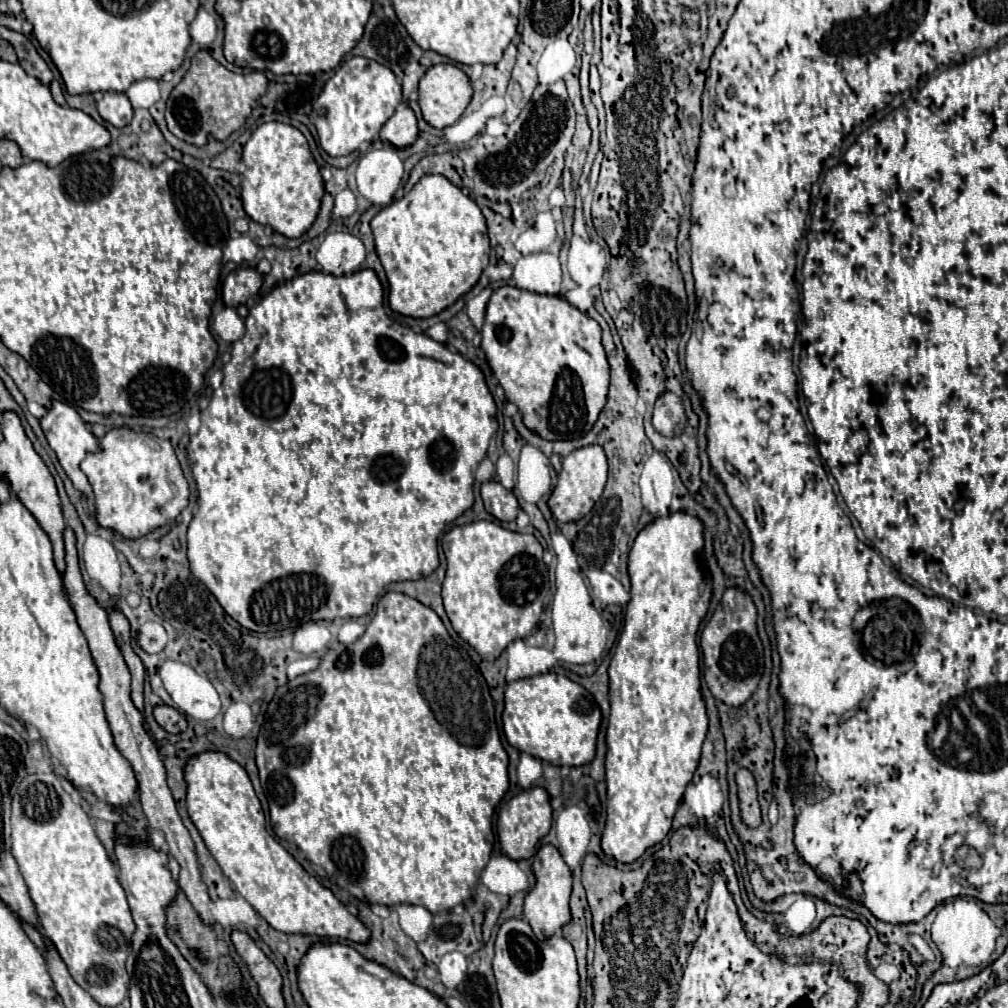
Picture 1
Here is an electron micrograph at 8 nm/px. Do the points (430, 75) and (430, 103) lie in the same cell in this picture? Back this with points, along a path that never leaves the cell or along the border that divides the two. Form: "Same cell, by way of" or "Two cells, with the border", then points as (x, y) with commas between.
Same cell, by way of (429, 89)

